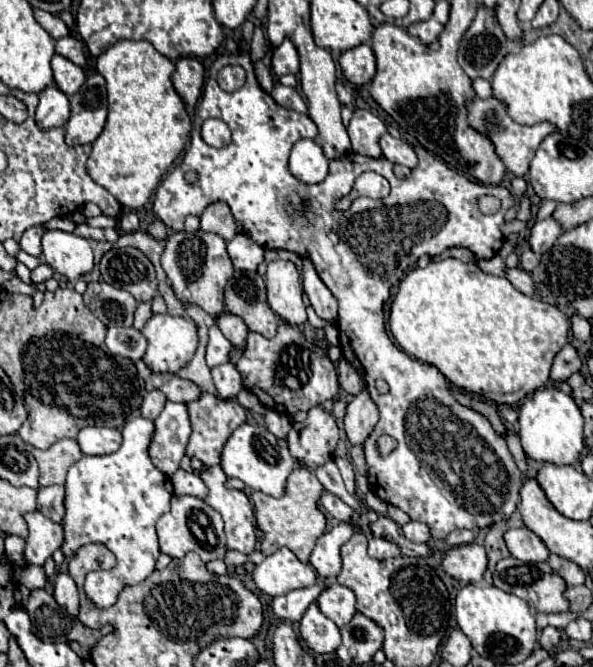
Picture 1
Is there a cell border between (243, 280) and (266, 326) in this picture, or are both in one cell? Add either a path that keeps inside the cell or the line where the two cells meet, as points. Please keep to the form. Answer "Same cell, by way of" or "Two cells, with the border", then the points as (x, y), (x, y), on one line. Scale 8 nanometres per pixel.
Same cell, by way of (253, 303)

